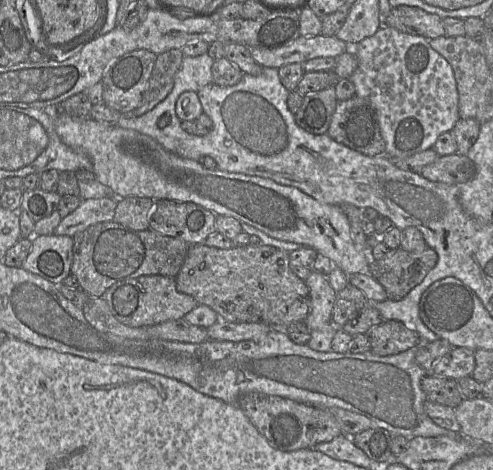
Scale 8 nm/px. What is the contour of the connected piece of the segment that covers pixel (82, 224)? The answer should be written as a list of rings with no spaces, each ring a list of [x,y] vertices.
[[[114,196],[82,200],[77,209],[60,221],[52,234],[73,237],[91,225],[112,221],[117,200]]]

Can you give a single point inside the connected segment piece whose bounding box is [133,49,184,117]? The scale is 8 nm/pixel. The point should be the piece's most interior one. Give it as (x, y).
(161, 82)

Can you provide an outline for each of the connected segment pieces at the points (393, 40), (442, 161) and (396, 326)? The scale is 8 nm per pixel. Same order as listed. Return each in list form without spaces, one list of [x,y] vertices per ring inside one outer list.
[[[383,23],[383,25],[384,26],[382,26],[374,35],[363,39],[357,44],[349,44],[350,50],[348,51],[355,54],[358,60],[358,66],[349,79],[355,86],[356,95],[369,101],[376,113],[380,126],[380,132],[385,142],[385,154],[383,155],[407,157],[432,148],[442,133],[453,130],[453,127],[460,119],[458,107],[459,95],[453,69],[448,61],[431,47],[429,43],[429,40],[431,39],[427,39],[419,35],[403,33],[393,27],[385,25],[385,23]]]
[[[451,154],[439,156],[433,163],[422,167],[419,173],[430,181],[452,185],[471,180],[476,167],[467,156]]]
[[[385,320],[368,332],[370,352],[377,356],[389,356],[404,352],[420,341],[417,331],[398,320]]]

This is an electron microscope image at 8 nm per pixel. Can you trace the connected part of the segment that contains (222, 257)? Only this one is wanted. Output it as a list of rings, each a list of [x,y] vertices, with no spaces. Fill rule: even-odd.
[[[206,244],[190,245],[183,265],[175,277],[179,292],[192,296],[198,304],[213,309],[220,320],[233,323],[261,322],[272,330],[284,330],[291,323],[304,321],[310,311],[309,289],[290,269],[288,252],[274,246],[245,245],[219,249]]]

